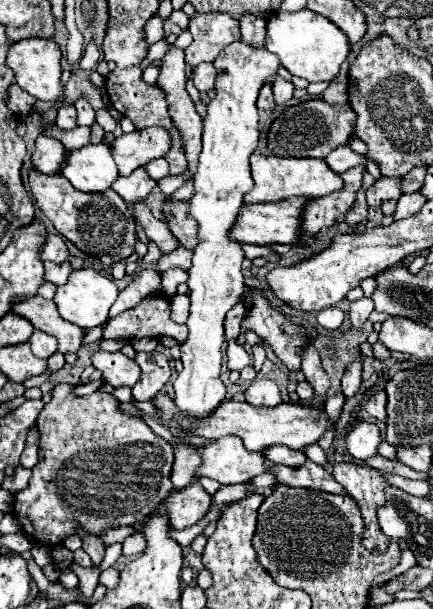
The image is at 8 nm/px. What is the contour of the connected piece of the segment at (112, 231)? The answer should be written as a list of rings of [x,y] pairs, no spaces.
[[[37,168],[29,170],[29,188],[41,212],[51,220],[55,230],[73,242],[79,250],[111,266],[135,252],[135,220],[127,202],[113,192],[79,192],[65,176],[49,176]]]

